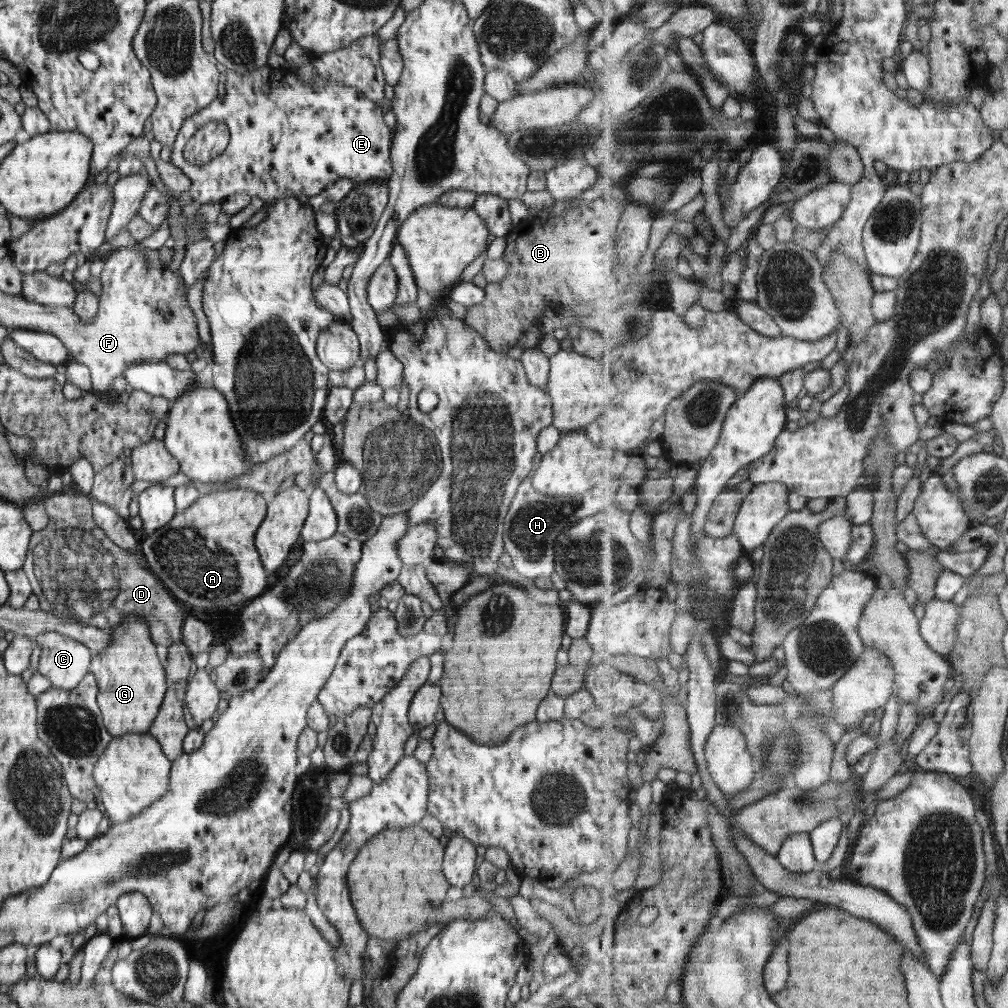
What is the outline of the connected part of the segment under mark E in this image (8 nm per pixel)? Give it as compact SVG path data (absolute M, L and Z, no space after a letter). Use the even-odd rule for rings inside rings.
M268 64L247 72L247 73L237 73L236 71L227 71L227 79L225 84L226 94L223 97L217 96L208 107L202 112L198 112L193 116L190 116L181 127L181 130L177 133L177 138L173 143L172 155L170 162L172 162L176 167L180 167L181 172L191 181L190 186L190 196L193 201L200 202L200 204L208 204L210 202L221 202L230 195L236 193L246 192L250 197L258 197L263 201L268 202L272 199L280 199L280 197L295 196L301 194L303 191L306 195L316 196L322 194L331 185L336 182L341 181L344 178L352 180L355 186L363 186L364 184L373 184L374 182L382 182L388 180L392 175L393 168L391 162L391 145L393 138L393 130L390 129L384 121L384 114L382 112L382 107L376 105L376 101L368 99L362 91L356 90L356 87L348 87L348 85L342 85L338 81L324 80L320 75L316 76L310 82L304 82L300 80L299 77L291 72L291 69L275 69L270 67ZM210 121L220 121L226 124L229 129L229 144L224 153L218 156L215 160L208 162L207 164L194 165L191 164L184 157L185 145L189 142L191 137L204 125Z

